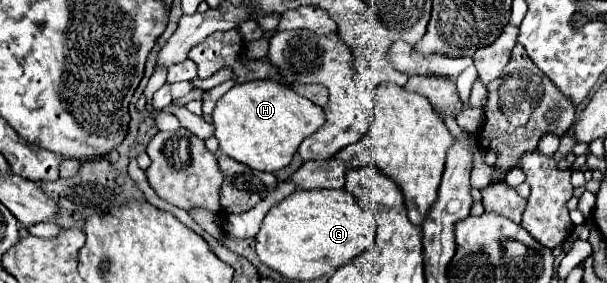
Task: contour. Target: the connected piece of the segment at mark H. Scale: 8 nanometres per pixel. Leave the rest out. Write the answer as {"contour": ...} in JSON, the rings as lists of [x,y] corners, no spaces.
{"contour":[[[275,80],[235,84],[219,98],[211,116],[219,150],[233,160],[247,164],[249,168],[263,172],[277,172],[285,168],[299,144],[325,122],[323,110],[319,106]]]}

